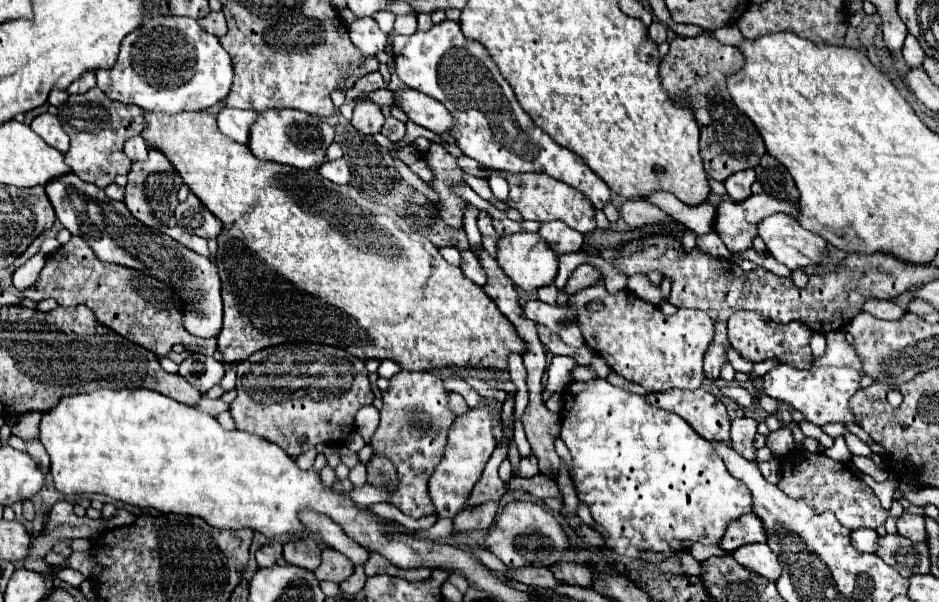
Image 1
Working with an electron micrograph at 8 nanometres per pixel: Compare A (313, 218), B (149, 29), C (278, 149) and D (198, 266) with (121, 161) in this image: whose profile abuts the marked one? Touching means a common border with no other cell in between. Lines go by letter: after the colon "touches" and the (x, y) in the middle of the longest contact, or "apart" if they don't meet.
A: touches (145, 123)
B: touches (119, 100)
C: apart
D: touches (86, 181)

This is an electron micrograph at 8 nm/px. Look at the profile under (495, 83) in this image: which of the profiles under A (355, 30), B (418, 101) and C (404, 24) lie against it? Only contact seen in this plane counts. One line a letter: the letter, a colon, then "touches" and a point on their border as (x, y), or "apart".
A: touches (380, 27)
B: touches (440, 102)
C: touches (399, 32)

